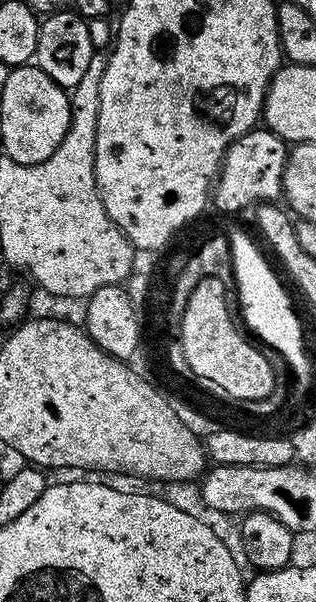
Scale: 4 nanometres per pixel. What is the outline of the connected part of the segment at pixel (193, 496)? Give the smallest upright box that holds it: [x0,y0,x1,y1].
[45,466,246,564]

